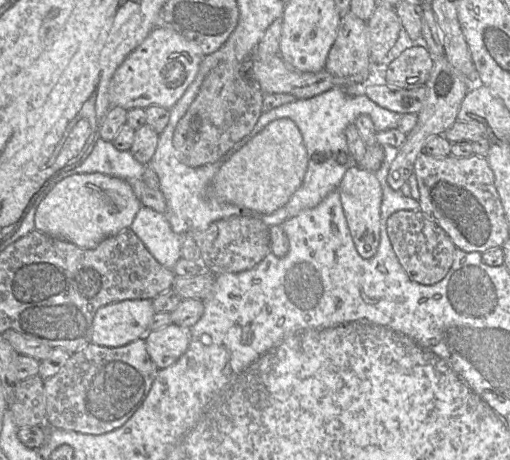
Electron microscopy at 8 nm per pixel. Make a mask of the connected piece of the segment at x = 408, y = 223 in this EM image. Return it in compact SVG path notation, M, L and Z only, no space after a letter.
M399 210L387 221L387 234L393 250L408 277L422 285L433 285L449 272L456 249L448 234L421 210Z

